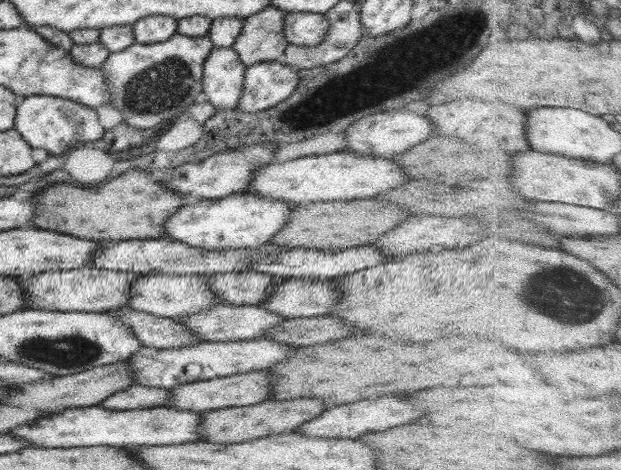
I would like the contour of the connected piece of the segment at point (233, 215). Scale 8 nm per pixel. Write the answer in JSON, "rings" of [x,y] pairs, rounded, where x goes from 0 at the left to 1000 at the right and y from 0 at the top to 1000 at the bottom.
{"rings":[[[393,409],[356,423],[308,428],[267,466],[264,496],[267,504],[333,532],[419,526],[457,483],[457,474],[464,470],[464,457],[473,449],[473,434],[477,432],[451,423],[443,428]]]}

